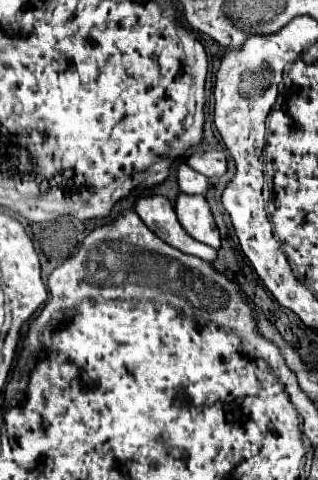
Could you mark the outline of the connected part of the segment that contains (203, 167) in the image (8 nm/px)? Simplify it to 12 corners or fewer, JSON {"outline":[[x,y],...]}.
{"outline":[[222,151],[194,153],[188,165],[208,179],[226,175],[228,161]]}

